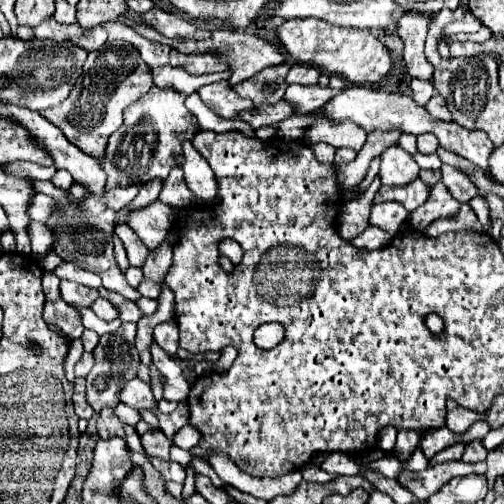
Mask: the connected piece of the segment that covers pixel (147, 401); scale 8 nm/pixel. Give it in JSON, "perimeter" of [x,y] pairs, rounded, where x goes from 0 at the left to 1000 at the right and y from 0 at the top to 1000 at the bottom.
{"perimeter":[[[260,752],[260,760],[248,760],[240,776],[240,800],[268,808],[268,812],[312,812],[312,796],[304,788],[304,776],[296,764],[288,764],[280,752]]]}

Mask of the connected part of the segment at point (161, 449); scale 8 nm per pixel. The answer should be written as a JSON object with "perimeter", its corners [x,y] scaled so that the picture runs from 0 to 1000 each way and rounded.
{"perimeter":[[[280,835],[272,843],[284,891],[296,907],[319,907],[319,911],[335,911],[335,887],[339,875],[327,867],[327,859],[319,851],[308,851],[300,843],[292,843],[288,835]]]}

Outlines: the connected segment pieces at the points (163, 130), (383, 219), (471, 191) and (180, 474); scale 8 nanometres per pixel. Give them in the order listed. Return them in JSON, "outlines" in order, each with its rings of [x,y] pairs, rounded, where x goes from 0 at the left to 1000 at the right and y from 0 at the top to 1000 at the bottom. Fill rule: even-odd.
{"outlines":[[[[304,169],[280,196],[260,204],[248,220],[248,240],[244,256],[224,268],[224,288],[212,288],[212,308],[200,331],[212,339],[212,375],[224,371],[252,371],[260,363],[292,363],[300,355],[319,355],[327,359],[335,339],[351,327],[347,308],[359,304],[363,280],[379,280],[387,264],[399,260],[387,228],[379,228],[367,212],[367,185],[355,185],[339,173],[312,173]],[[256,292],[268,292],[268,315],[264,323],[252,327],[252,335],[240,335],[240,312],[256,312]]],[[[756,403],[736,415],[732,446],[752,450],[768,458],[772,466],[784,466],[796,454],[796,442],[808,435],[808,419],[792,411],[792,403]]],[[[879,327],[875,343],[879,343],[883,371],[911,403],[927,403],[935,391],[942,391],[942,367],[935,363],[935,355],[927,355],[927,347],[919,347],[915,339],[891,327]]],[[[304,915],[304,923],[308,927],[315,927],[315,935],[331,946],[331,950],[339,950],[339,954],[351,954],[355,958],[365,958],[369,948],[369,937],[359,923],[351,919],[331,919],[331,915]]]]}

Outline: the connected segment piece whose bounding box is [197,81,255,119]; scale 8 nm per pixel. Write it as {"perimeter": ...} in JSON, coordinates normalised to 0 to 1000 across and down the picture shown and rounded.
{"perimeter":[[[435,161],[435,165],[407,169],[407,173],[399,173],[391,185],[399,188],[403,204],[407,204],[423,224],[431,224],[435,232],[450,232],[450,236],[462,236],[462,232],[470,232],[474,224],[498,220],[498,216],[506,212],[506,208],[498,204],[498,196],[474,192],[450,161]]]}

